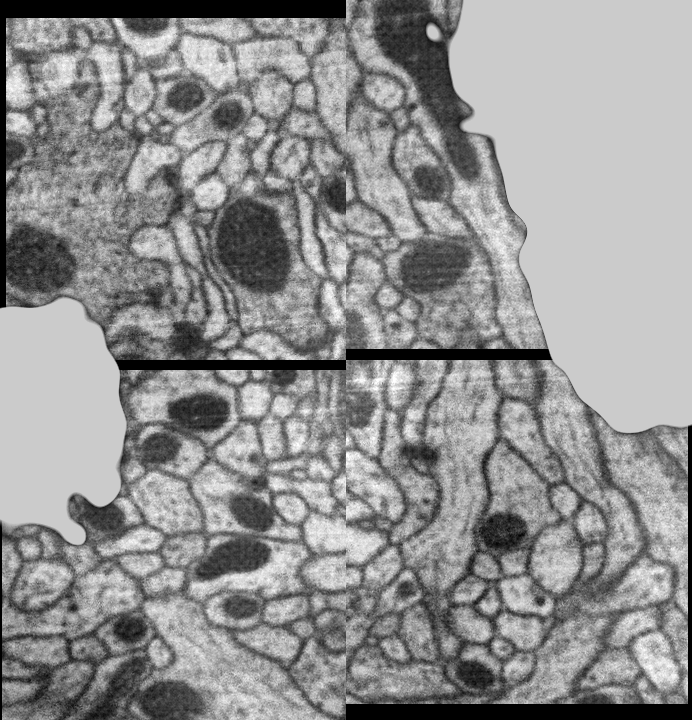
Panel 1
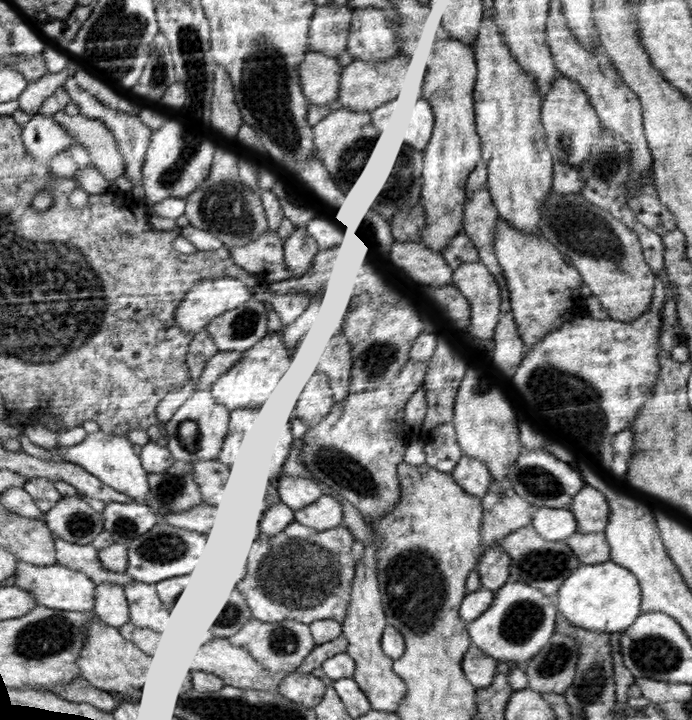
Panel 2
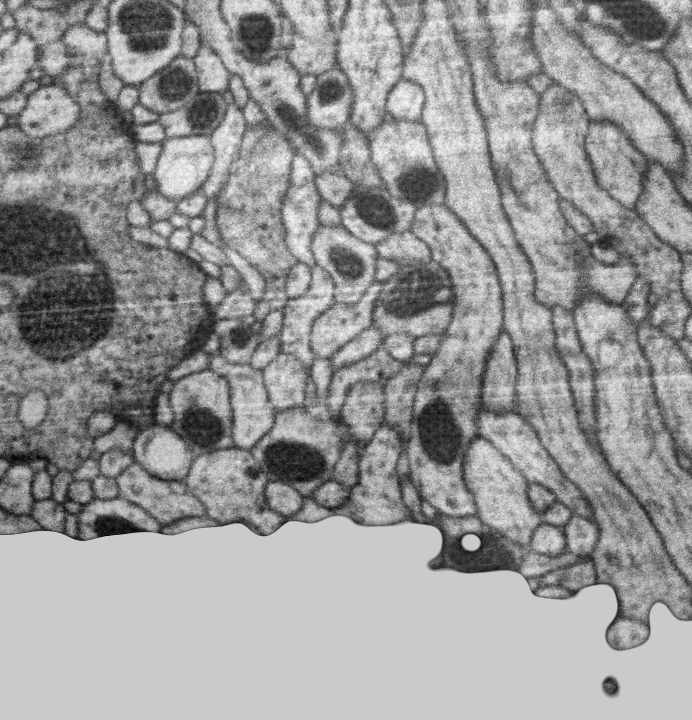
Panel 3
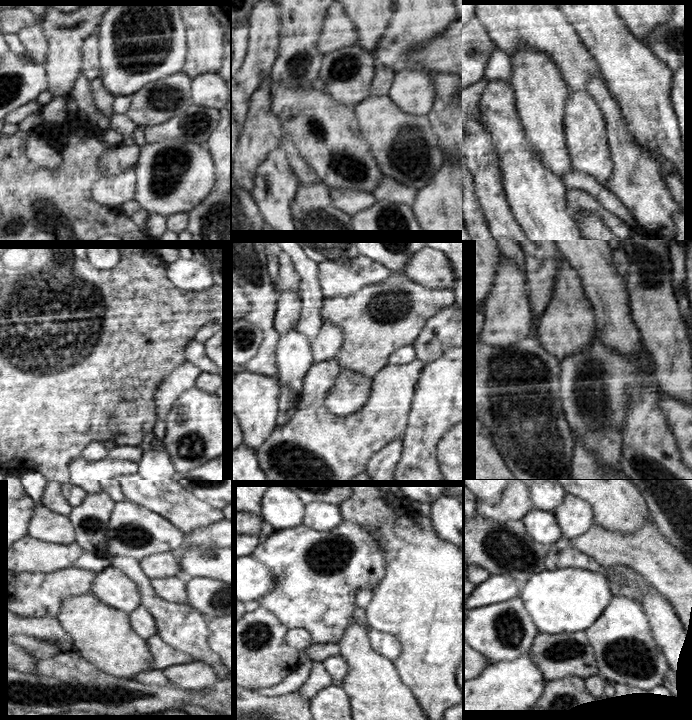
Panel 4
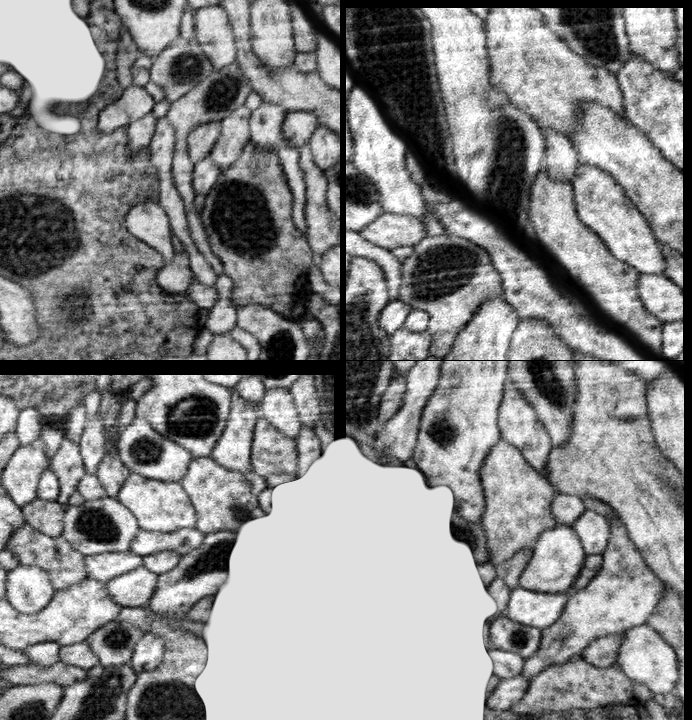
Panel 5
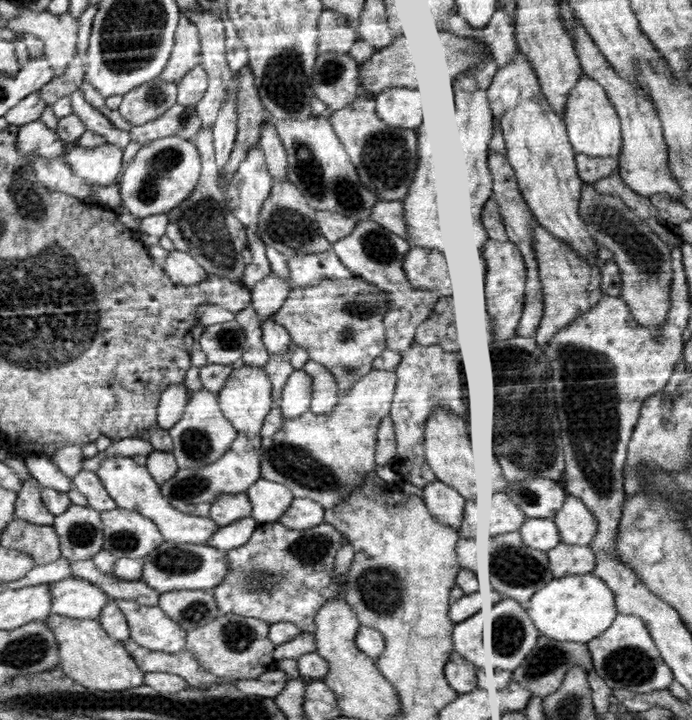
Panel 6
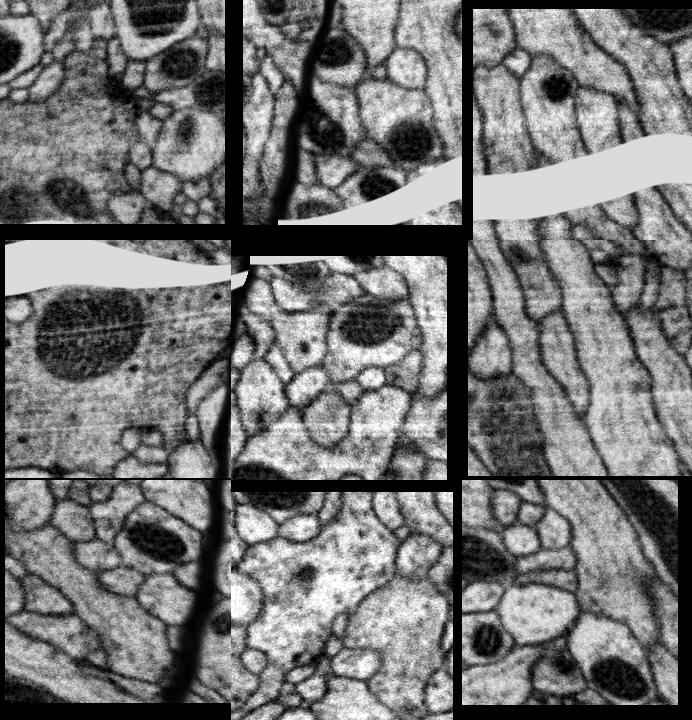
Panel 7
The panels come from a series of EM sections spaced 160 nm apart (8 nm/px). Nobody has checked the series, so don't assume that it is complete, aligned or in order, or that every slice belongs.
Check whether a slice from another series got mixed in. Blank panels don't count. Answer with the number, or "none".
none

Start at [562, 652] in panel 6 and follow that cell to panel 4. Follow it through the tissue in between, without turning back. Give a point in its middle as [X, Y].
[559, 655]

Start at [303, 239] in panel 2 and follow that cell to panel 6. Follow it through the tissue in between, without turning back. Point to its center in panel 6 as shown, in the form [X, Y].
[266, 298]

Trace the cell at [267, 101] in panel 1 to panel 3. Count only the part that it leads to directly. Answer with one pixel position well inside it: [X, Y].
[255, 20]

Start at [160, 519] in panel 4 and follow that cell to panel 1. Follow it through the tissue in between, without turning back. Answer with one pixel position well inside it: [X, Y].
[104, 516]

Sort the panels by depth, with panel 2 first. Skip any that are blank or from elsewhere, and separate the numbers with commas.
2, 6, 4, 7, 3, 5, 1

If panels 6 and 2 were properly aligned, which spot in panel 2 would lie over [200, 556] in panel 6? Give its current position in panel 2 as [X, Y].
[196, 541]

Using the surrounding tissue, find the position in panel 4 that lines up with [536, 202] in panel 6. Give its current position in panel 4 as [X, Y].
[514, 208]

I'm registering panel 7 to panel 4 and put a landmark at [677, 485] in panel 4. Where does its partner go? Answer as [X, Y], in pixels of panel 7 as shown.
[656, 499]

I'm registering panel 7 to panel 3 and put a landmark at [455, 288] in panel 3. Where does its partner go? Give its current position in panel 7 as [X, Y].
[426, 319]

